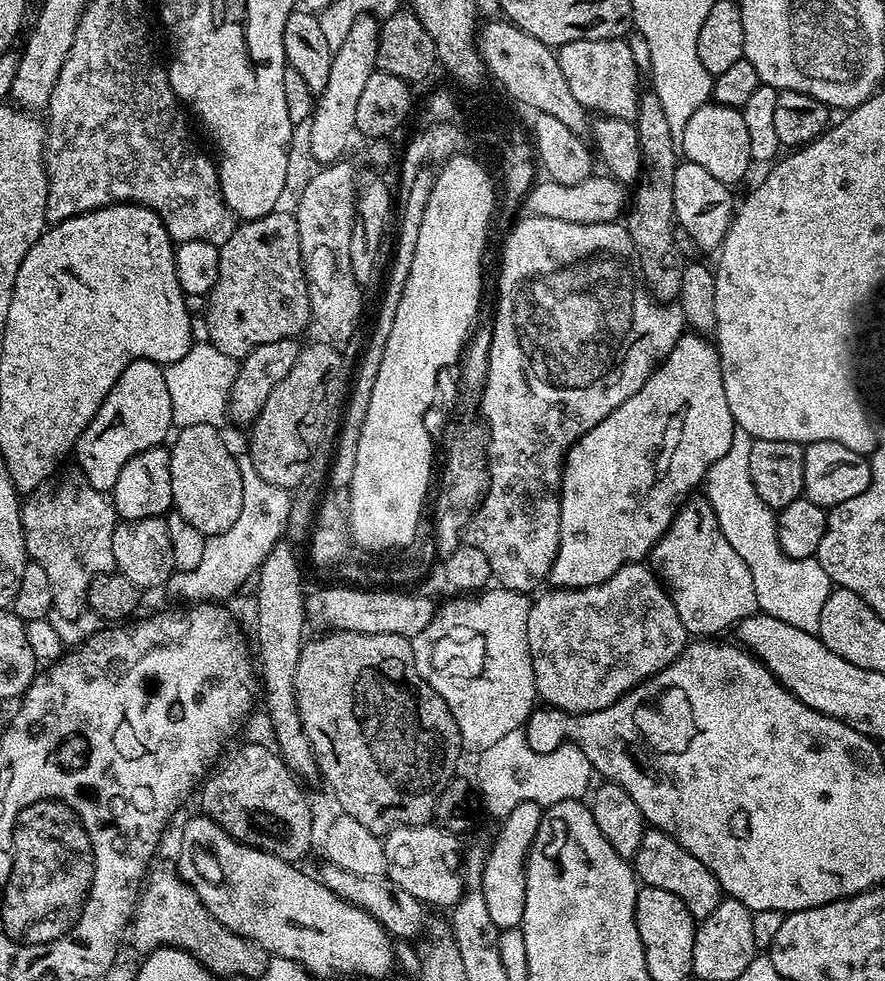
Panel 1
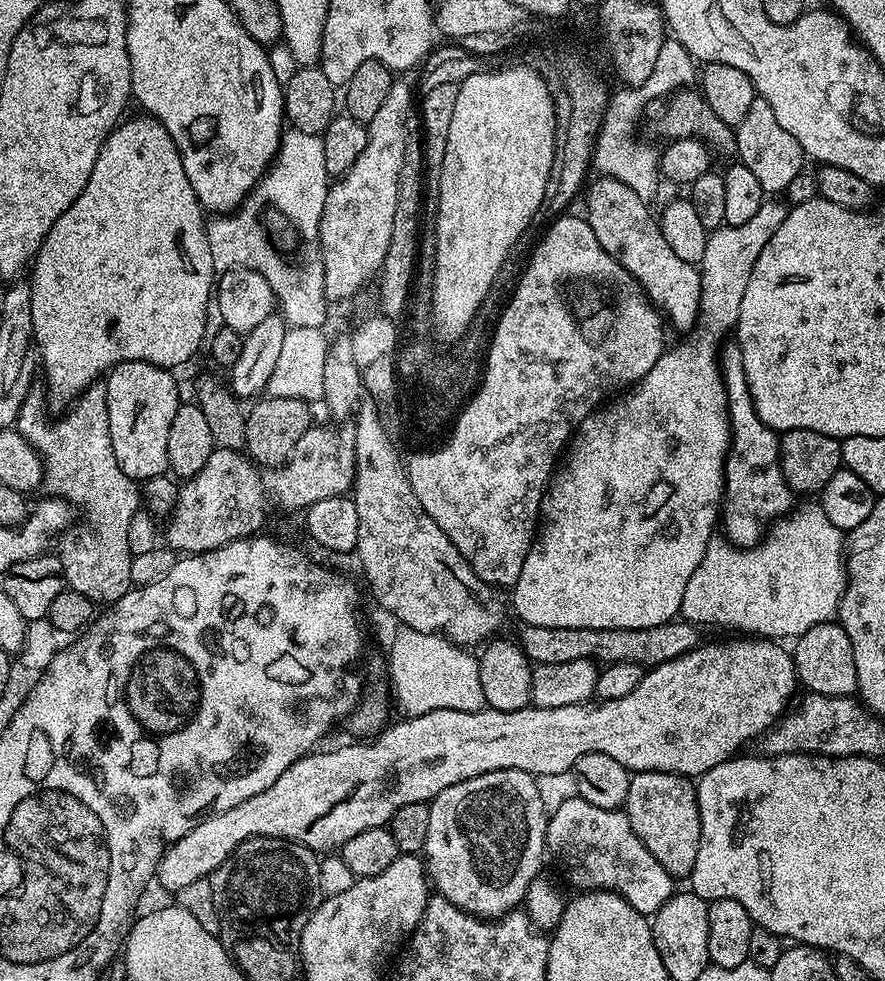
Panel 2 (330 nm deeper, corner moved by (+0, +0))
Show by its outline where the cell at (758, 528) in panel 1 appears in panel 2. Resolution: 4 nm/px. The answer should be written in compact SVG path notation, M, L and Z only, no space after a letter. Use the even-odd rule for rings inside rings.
M819 503L799 508L777 519L755 548L741 550L727 539L712 539L702 562L698 562L698 570L690 574L686 590L682 590L680 616L693 626L721 624L724 628L737 628L740 631L737 633L755 634L760 638L799 638L810 626L835 621L846 583L846 536L826 518Z

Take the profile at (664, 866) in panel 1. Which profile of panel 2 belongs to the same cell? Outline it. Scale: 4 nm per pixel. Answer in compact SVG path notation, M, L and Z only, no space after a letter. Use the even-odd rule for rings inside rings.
M637 772L632 776L630 790L626 794L626 802L622 809L628 815L630 826L638 838L642 838L642 846L662 862L662 870L666 870L674 878L691 877L694 862L698 858L698 842L700 841L700 811L696 797L695 783L689 777L680 776L677 772Z

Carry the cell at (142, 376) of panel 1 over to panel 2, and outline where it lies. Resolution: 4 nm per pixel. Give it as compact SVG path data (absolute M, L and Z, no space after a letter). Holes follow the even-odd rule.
M122 362L107 373L106 406L110 414L110 442L122 474L143 482L169 471L168 443L174 414L180 409L180 388L171 371L150 362Z

